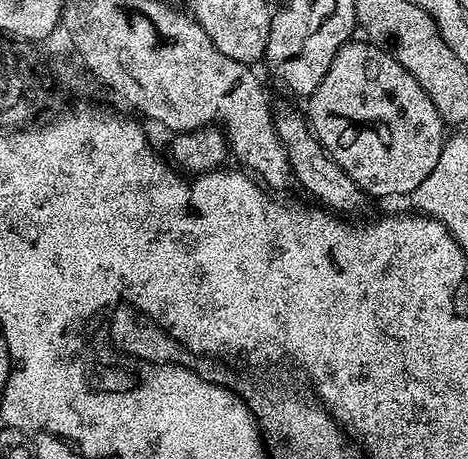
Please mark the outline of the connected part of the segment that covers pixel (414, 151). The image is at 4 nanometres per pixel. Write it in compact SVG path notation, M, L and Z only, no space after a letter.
M349 41L340 46L338 53L334 57L334 61L330 61L330 69L326 69L326 77L322 77L318 89L314 89L314 93L307 96L306 103L308 103L308 111L306 110L306 118L308 125L312 128L312 132L316 134L316 140L328 152L329 157L357 183L365 196L400 195L400 197L406 197L414 189L418 189L418 185L422 185L422 181L426 181L426 177L430 177L434 165L438 165L438 157L442 153L446 142L446 134L444 135L446 124L442 116L438 113L438 109L434 109L434 101L430 101L426 89L422 89L422 85L418 85L415 77L393 55L388 54L387 51L382 50L381 47L377 47L371 41L363 41L364 43L356 42Z

